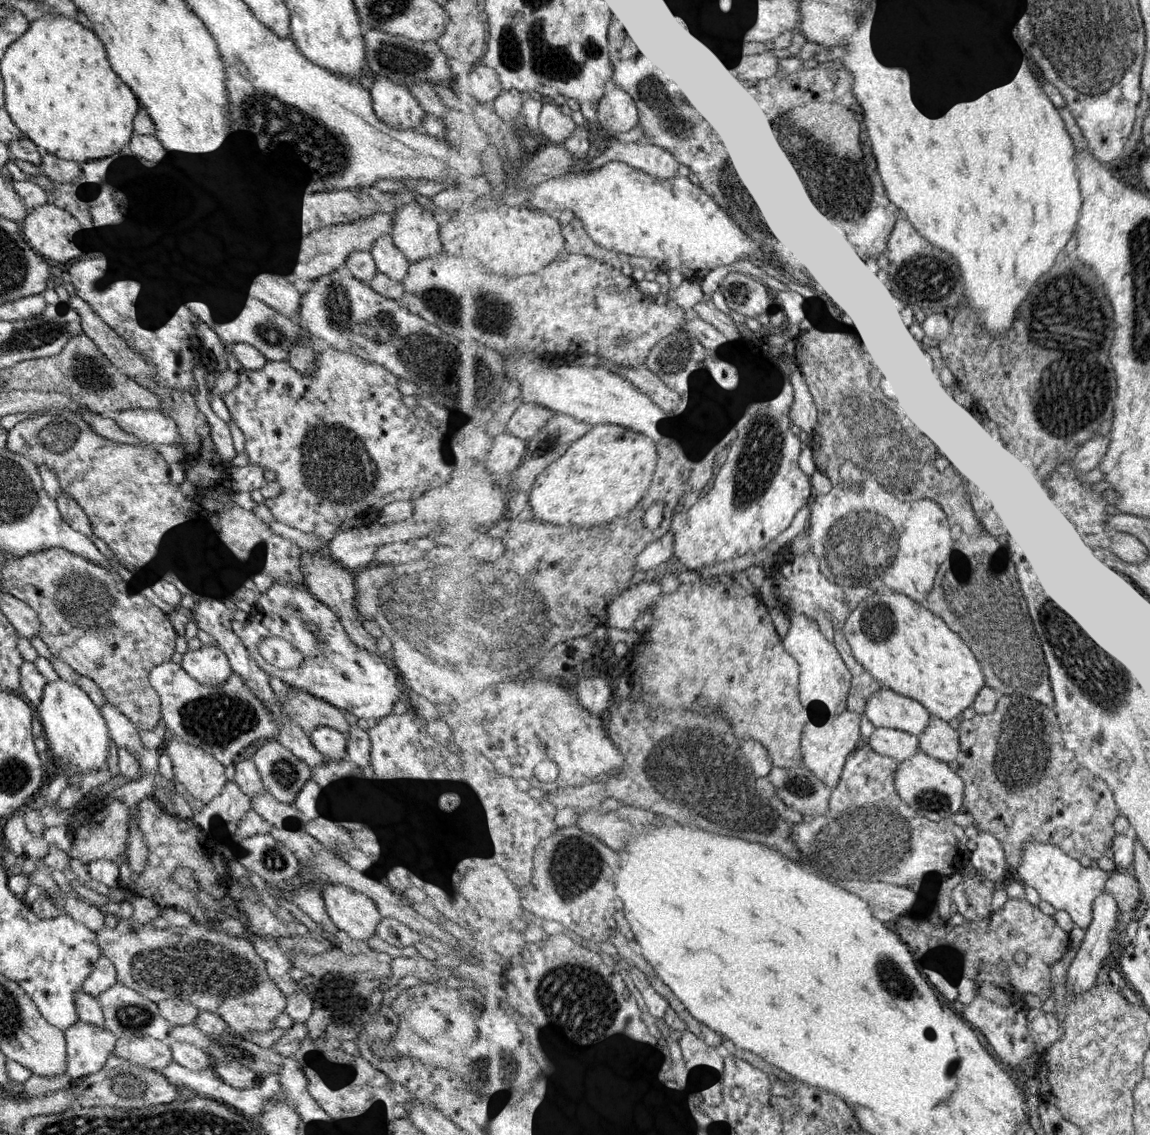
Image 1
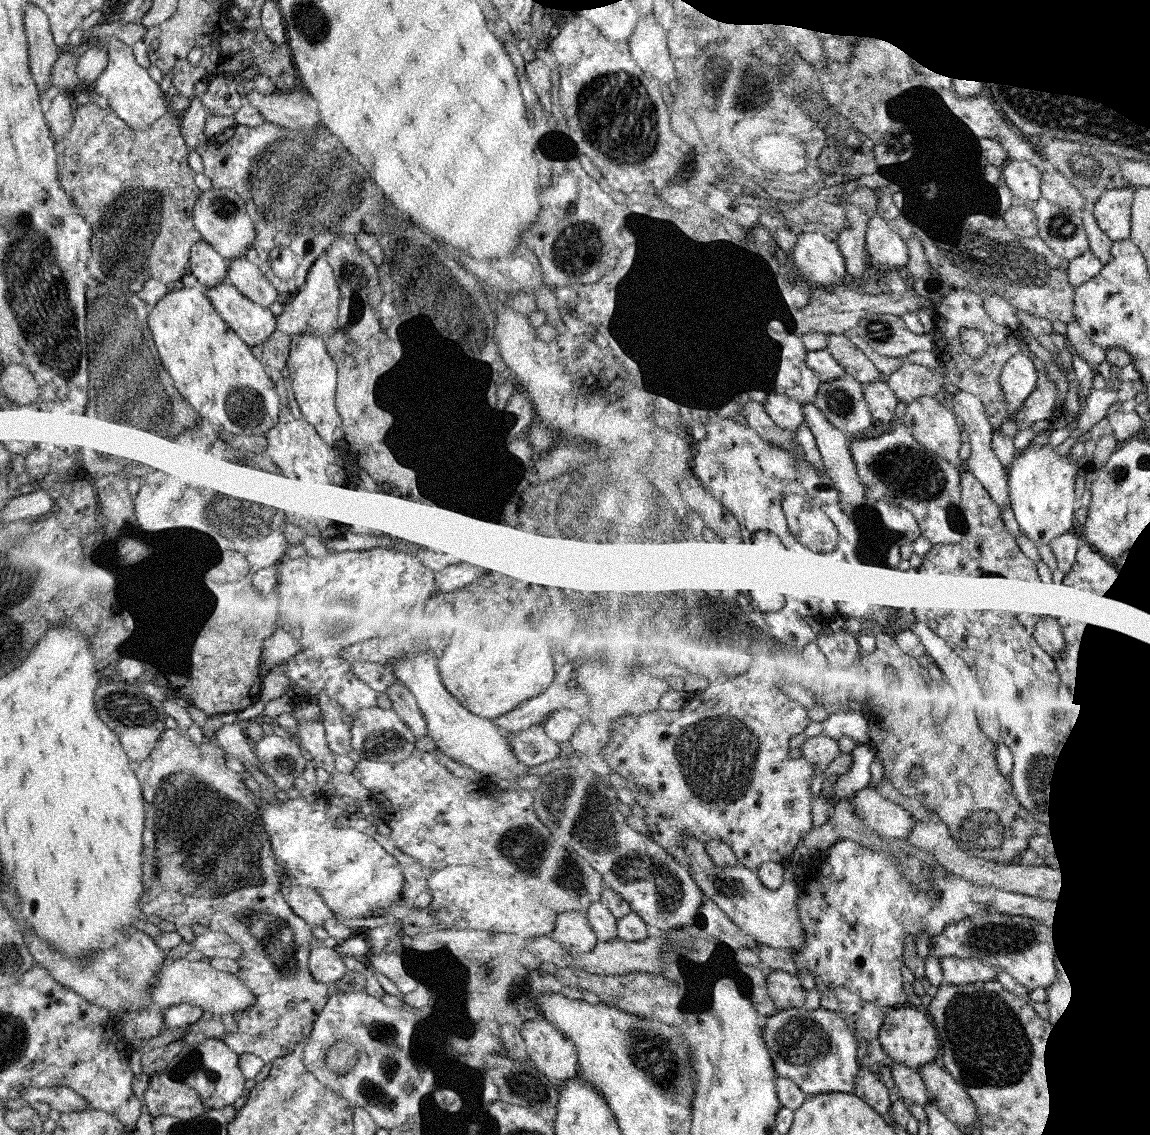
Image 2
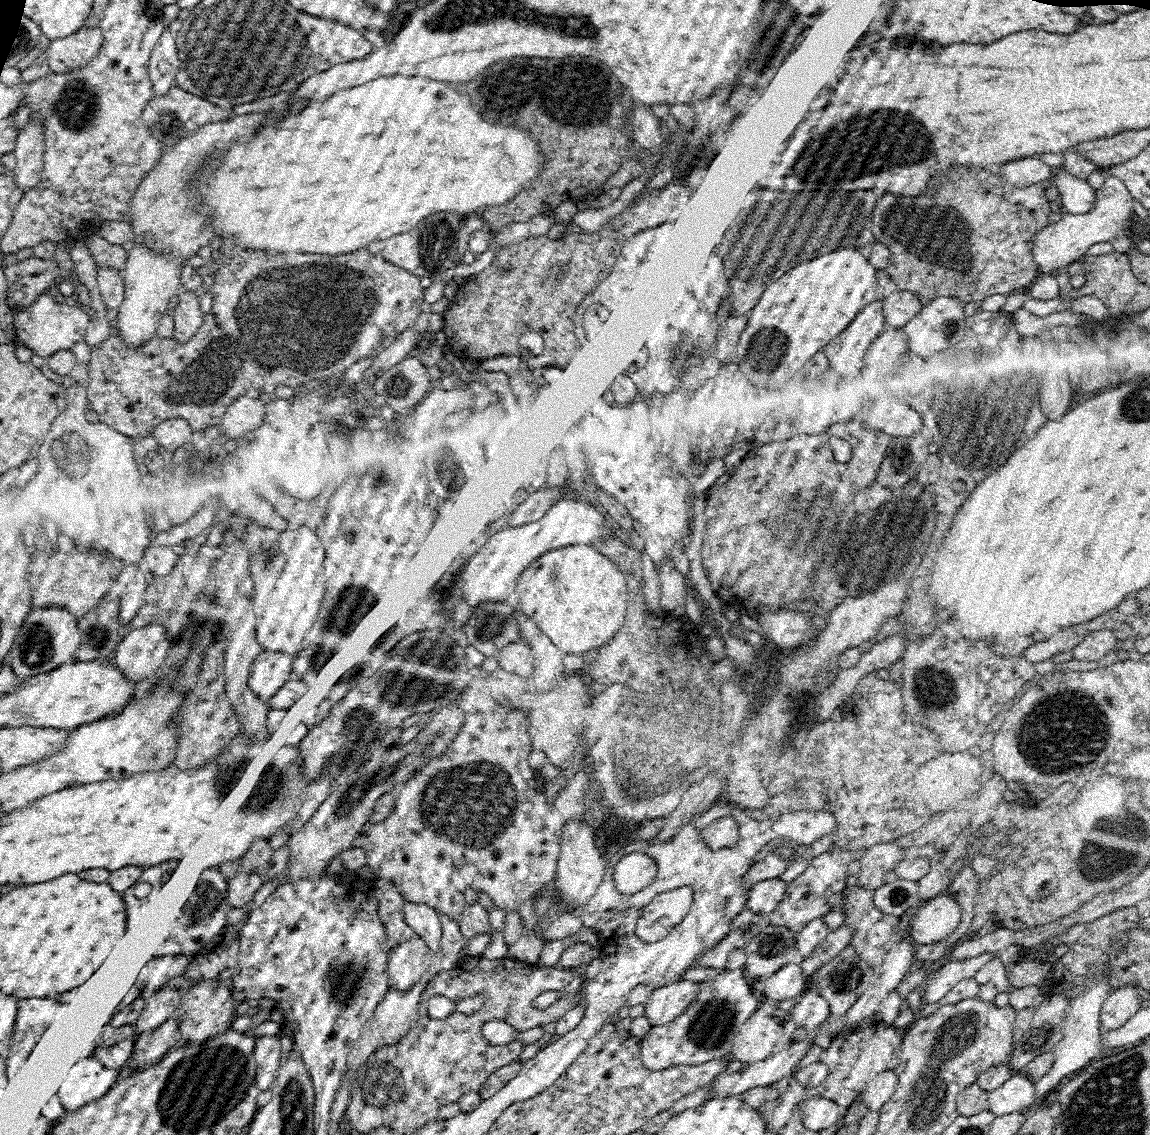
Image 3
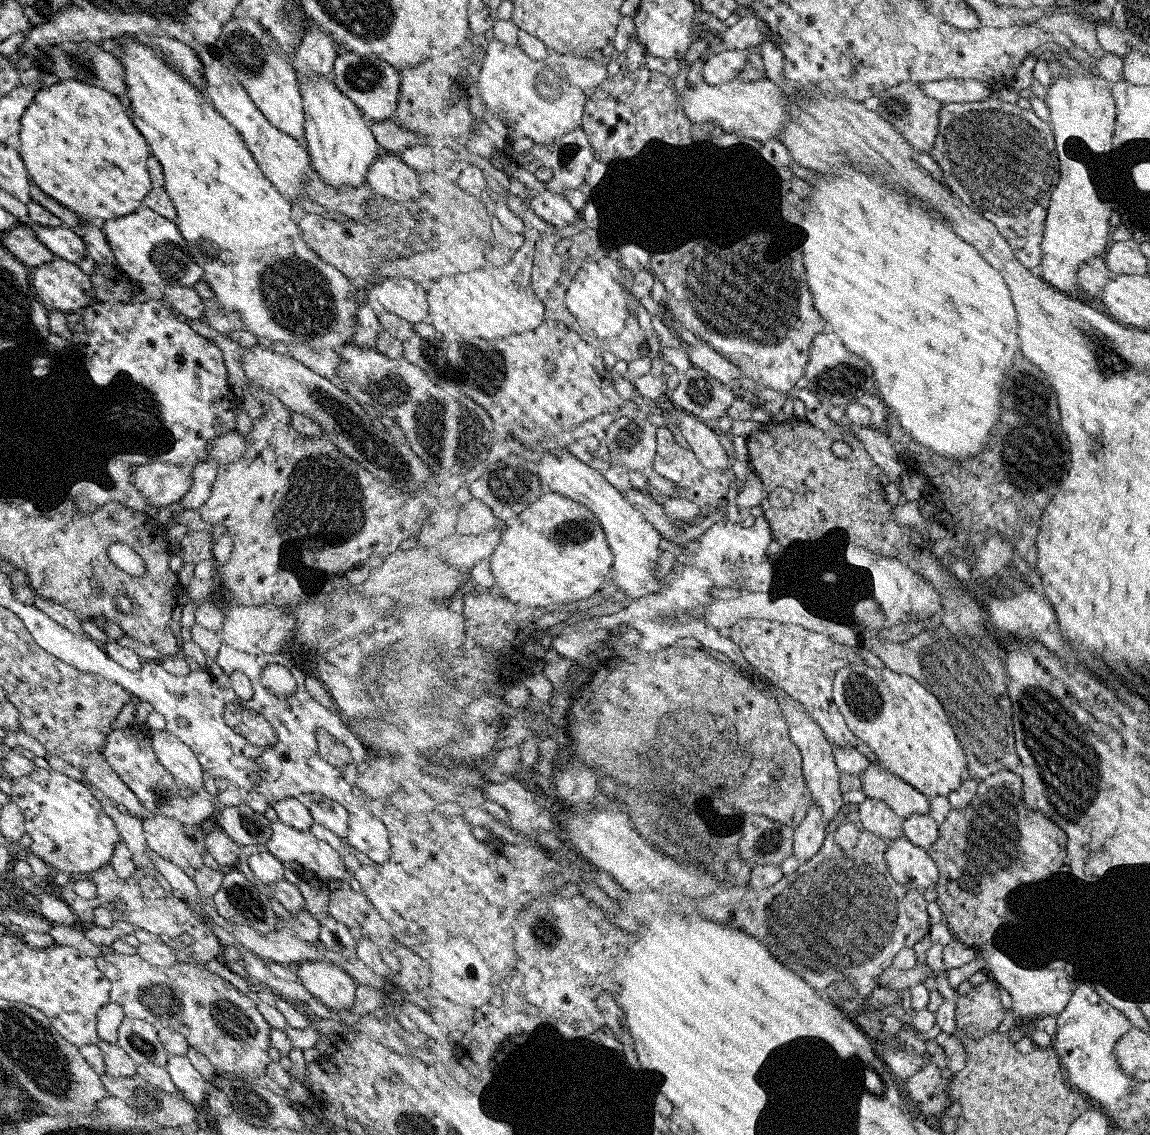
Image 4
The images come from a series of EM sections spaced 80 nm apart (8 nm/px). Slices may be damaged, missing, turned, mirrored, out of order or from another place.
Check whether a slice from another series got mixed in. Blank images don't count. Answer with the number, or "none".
none

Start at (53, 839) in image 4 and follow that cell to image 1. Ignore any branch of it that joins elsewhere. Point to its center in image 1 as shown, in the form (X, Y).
(75, 735)

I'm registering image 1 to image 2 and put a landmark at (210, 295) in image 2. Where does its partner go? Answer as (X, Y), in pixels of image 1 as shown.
(934, 721)

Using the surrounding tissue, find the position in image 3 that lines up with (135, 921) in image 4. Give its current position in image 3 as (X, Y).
(847, 1102)

